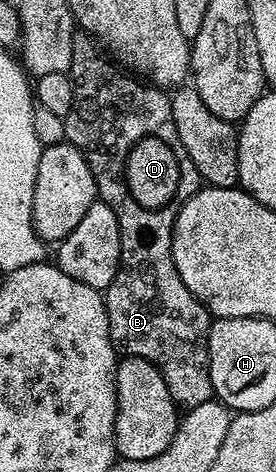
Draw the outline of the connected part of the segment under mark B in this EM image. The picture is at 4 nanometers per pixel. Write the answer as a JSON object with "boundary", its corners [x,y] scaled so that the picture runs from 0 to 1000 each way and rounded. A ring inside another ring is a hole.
{"boundary":[[[275,70],[268,102],[254,102],[254,127],[261,129],[254,163],[268,178],[268,220],[246,244],[225,252],[228,290],[257,309],[283,314],[283,322],[297,322],[341,373],[359,426],[380,428],[413,449],[413,458],[428,458],[435,485],[435,564],[420,570],[420,583],[391,612],[373,617],[406,725],[453,752],[525,758],[533,767],[558,769],[572,788],[601,805],[601,822],[623,845],[638,850],[641,862],[670,871],[699,869],[717,856],[746,856],[775,843],[754,778],[761,667],[754,655],[696,625],[688,610],[659,602],[659,585],[645,585],[645,568],[630,568],[623,485],[659,432],[674,432],[674,424],[688,424],[688,415],[703,415],[710,405],[728,400],[725,367],[717,356],[703,356],[688,331],[674,331],[674,314],[659,314],[659,297],[645,297],[645,271],[630,271],[623,244],[623,212],[583,184],[525,178],[504,163],[424,144],[366,112],[326,72]],[[529,297],[572,297],[616,322],[630,322],[630,335],[645,335],[645,343],[659,343],[667,352],[667,381],[652,394],[652,411],[638,411],[601,441],[572,449],[529,449],[529,458],[514,458],[514,445],[457,411],[442,394],[449,386],[435,381],[449,377],[449,347],[471,326],[464,318],[500,314]]]}

